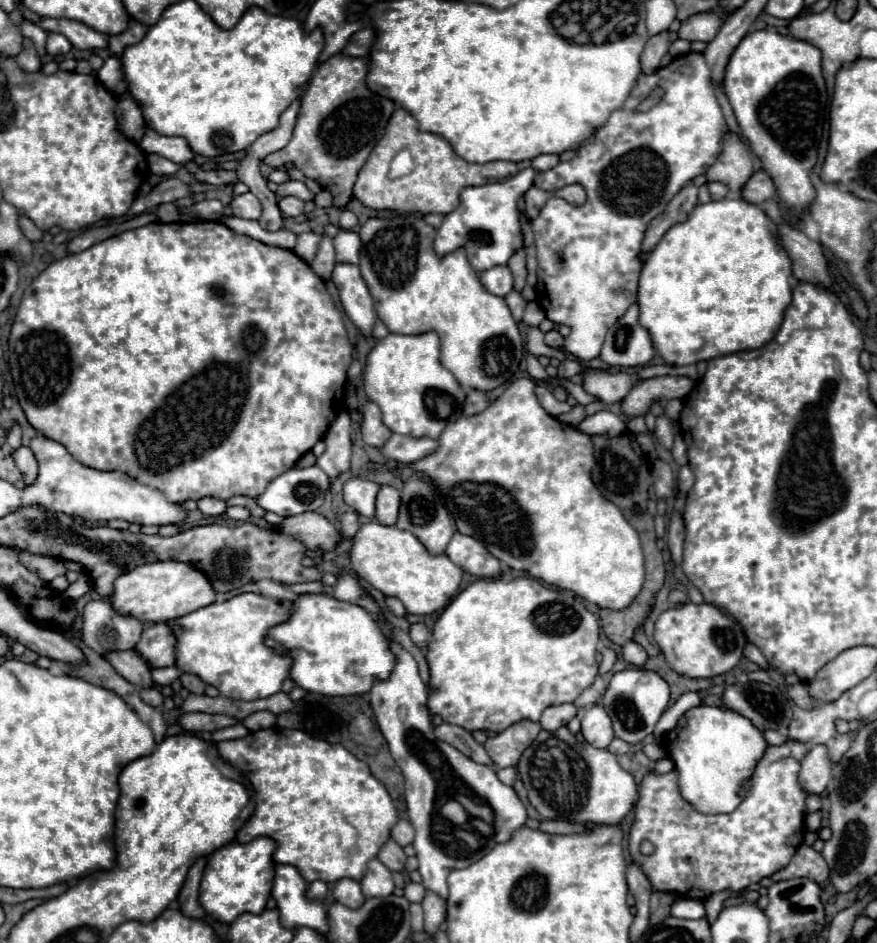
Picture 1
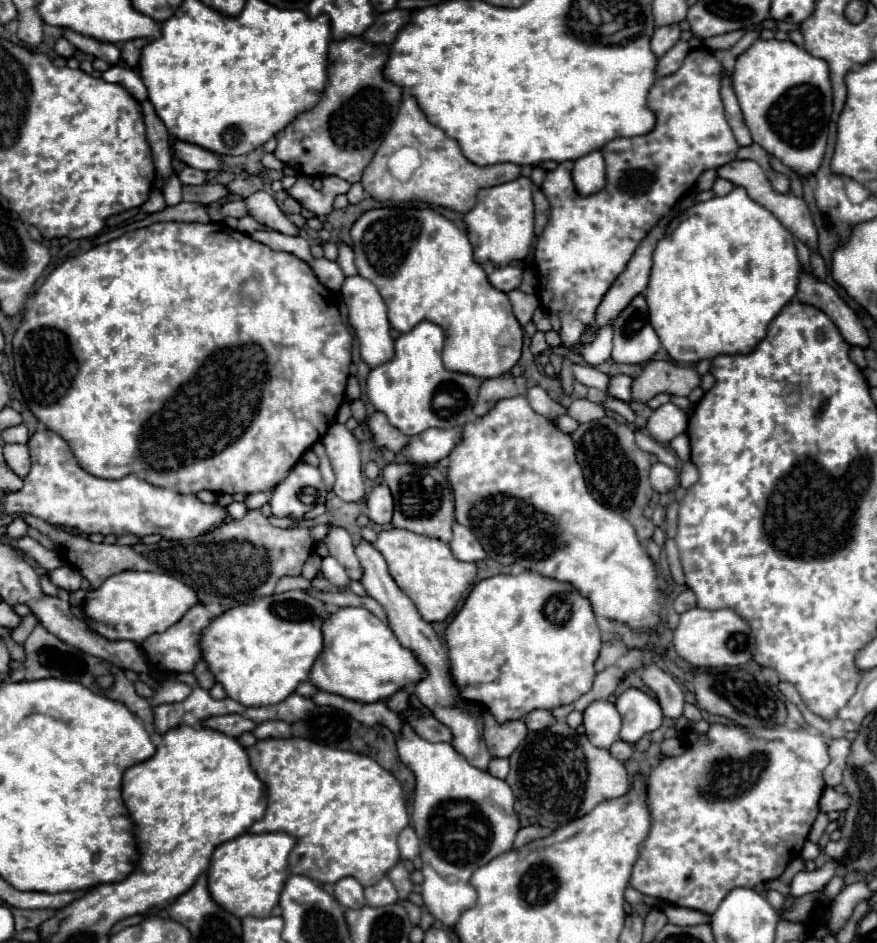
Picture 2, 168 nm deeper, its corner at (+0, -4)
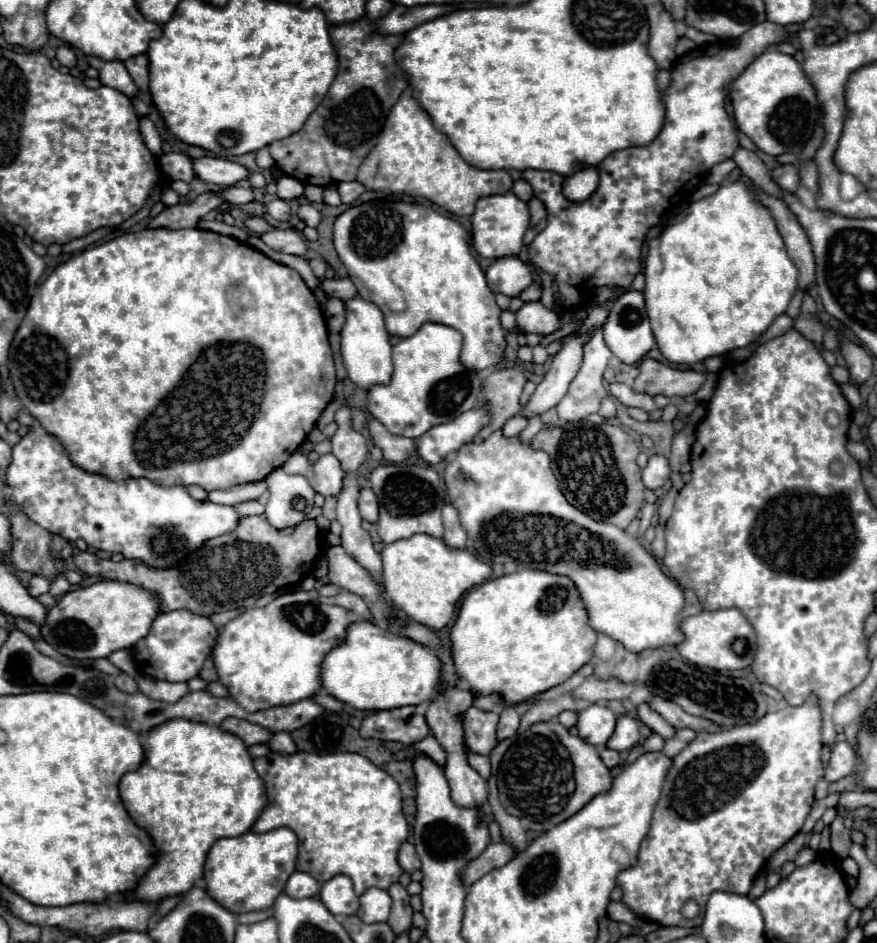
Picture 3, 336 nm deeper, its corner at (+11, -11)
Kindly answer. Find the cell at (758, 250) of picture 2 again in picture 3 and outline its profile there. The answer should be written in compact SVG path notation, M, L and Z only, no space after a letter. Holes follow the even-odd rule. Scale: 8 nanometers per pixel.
M741 180L737 182L731 182L731 184L721 184L719 190L707 198L701 198L697 202L691 202L689 208L687 208L687 214L679 220L679 222L673 222L673 224L667 224L663 228L663 232L651 240L649 244L649 254L645 258L645 278L647 278L647 284L645 284L645 302L647 302L647 314L649 314L649 320L651 320L651 328L653 328L653 334L655 334L655 340L657 340L657 346L659 350L663 352L663 356L669 360L669 362L675 362L675 364L695 364L695 362L701 362L705 358L711 358L711 356L723 356L735 348L745 348L749 346L751 342L755 342L769 326L771 322L785 314L787 306L789 306L789 300L793 298L795 290L797 290L797 268L793 264L793 260L787 256L785 252L785 244L783 244L783 238L777 230L777 224L771 216L771 210L767 206L761 206L755 198L755 192Z

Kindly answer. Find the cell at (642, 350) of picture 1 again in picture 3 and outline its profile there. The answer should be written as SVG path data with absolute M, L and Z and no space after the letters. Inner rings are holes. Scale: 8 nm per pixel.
M629 290L623 292L619 298L615 298L613 303L608 306L608 316L605 326L603 326L603 336L605 344L611 348L611 352L625 364L635 364L639 362L655 344L649 318L645 312L645 298L643 292Z

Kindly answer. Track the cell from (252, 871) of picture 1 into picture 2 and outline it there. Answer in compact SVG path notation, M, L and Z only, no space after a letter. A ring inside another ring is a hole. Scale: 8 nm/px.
M244 833L236 839L216 847L212 861L210 861L210 869L208 869L208 891L210 891L212 899L216 899L216 903L220 903L220 907L224 907L224 911L232 911L232 915L236 915L238 919L242 919L246 915L268 917L272 913L272 907L278 903L280 891L288 877L286 859L288 859L288 853L292 851L294 843L296 843L296 839L288 833L262 833L262 835Z

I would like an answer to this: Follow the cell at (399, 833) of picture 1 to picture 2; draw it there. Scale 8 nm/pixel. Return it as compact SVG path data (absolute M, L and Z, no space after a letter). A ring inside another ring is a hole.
M412 827L402 829L402 833L398 835L398 849L400 849L402 859L414 859L418 855L420 839Z

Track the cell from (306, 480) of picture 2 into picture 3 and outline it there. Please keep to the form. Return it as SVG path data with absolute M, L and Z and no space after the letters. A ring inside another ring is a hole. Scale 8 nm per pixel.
M277 468L265 478L265 482L269 486L265 516L275 528L297 526L315 506L315 490L305 476L291 476Z

